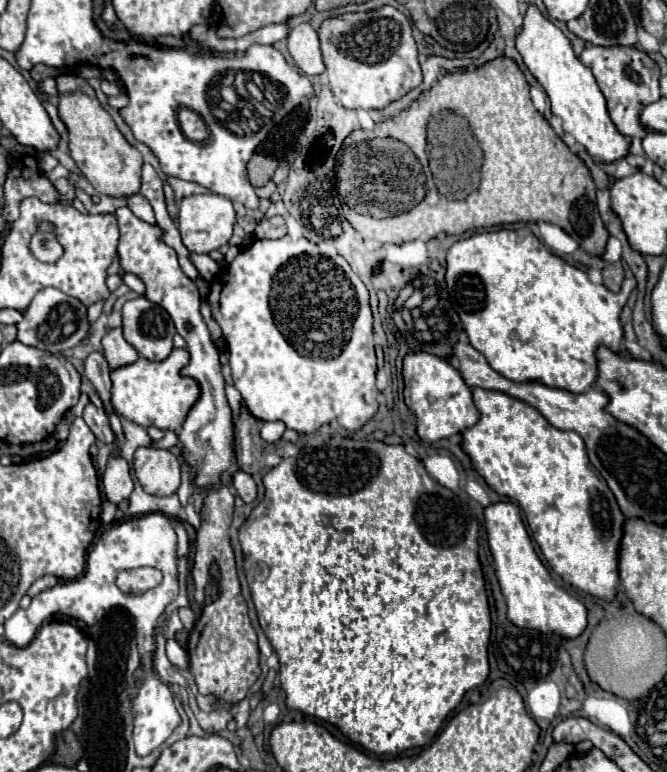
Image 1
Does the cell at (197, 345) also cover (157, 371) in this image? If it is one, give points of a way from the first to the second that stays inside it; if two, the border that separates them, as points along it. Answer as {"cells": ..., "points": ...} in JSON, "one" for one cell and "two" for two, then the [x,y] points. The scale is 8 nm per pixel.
{"cells":"two","points":[[187,417],[192,406],[200,398],[201,390],[197,380],[194,380],[191,376],[184,376],[181,373],[190,361],[190,355],[186,348]]}

